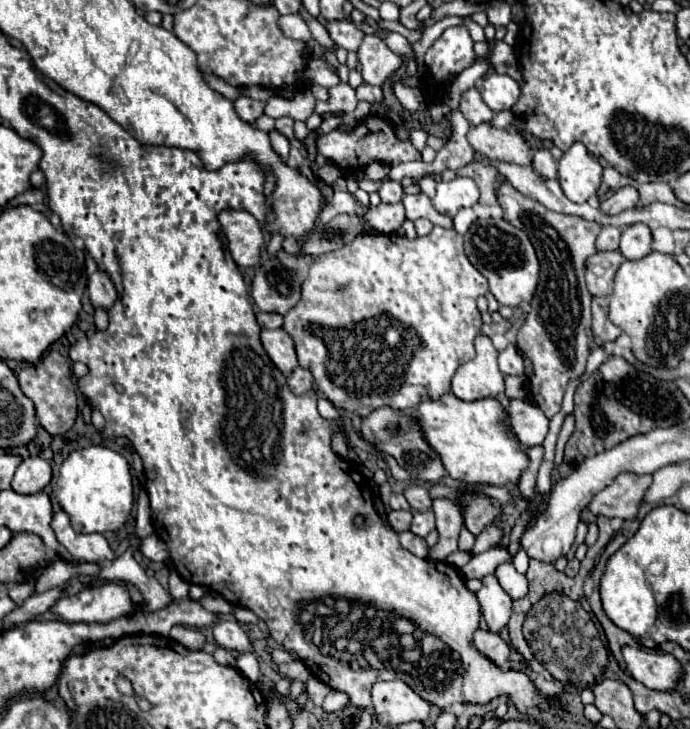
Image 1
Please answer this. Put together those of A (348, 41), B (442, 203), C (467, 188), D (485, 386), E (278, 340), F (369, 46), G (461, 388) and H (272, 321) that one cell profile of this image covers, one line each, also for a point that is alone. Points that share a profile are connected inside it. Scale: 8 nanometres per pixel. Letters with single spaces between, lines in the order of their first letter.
A
B C
D G
E
F
H

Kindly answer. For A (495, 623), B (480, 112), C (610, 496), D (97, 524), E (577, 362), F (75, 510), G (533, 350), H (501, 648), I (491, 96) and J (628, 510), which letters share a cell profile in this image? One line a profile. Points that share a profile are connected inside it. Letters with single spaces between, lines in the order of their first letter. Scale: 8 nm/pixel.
A
B
C J
D F
E G
H
I

